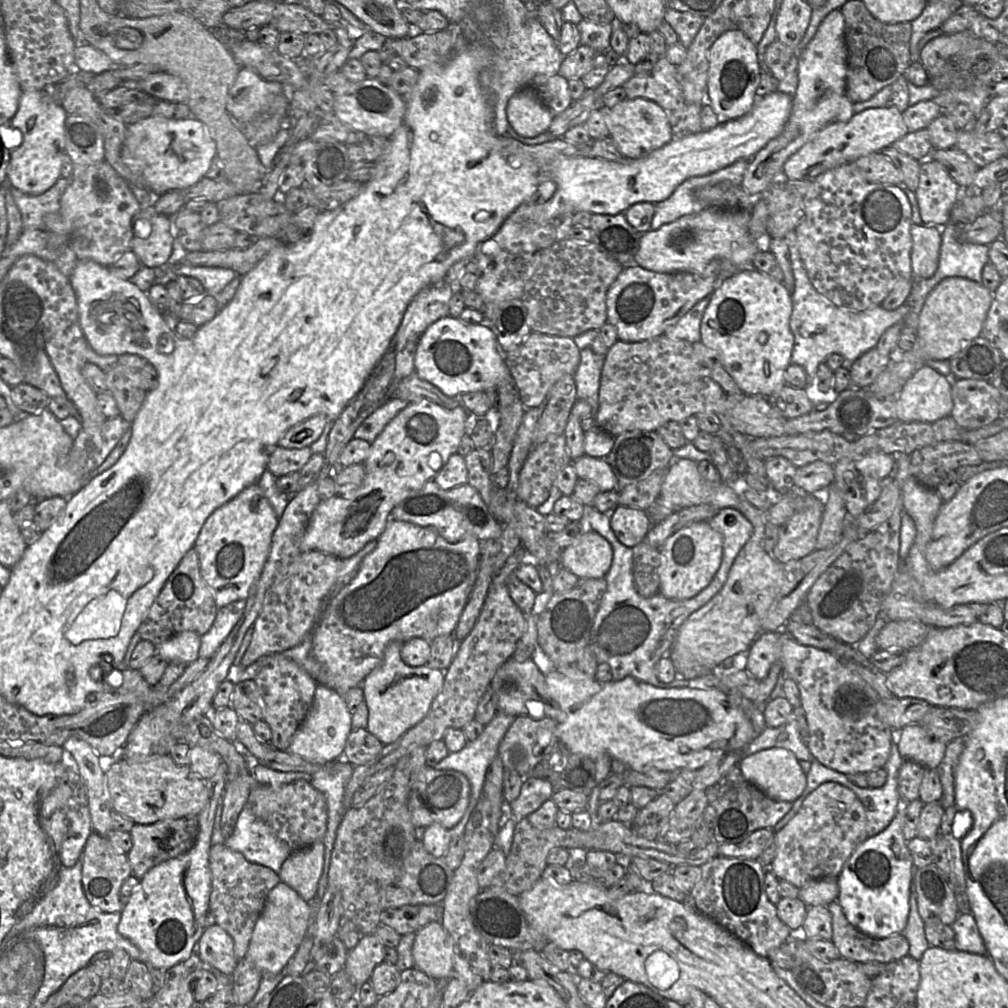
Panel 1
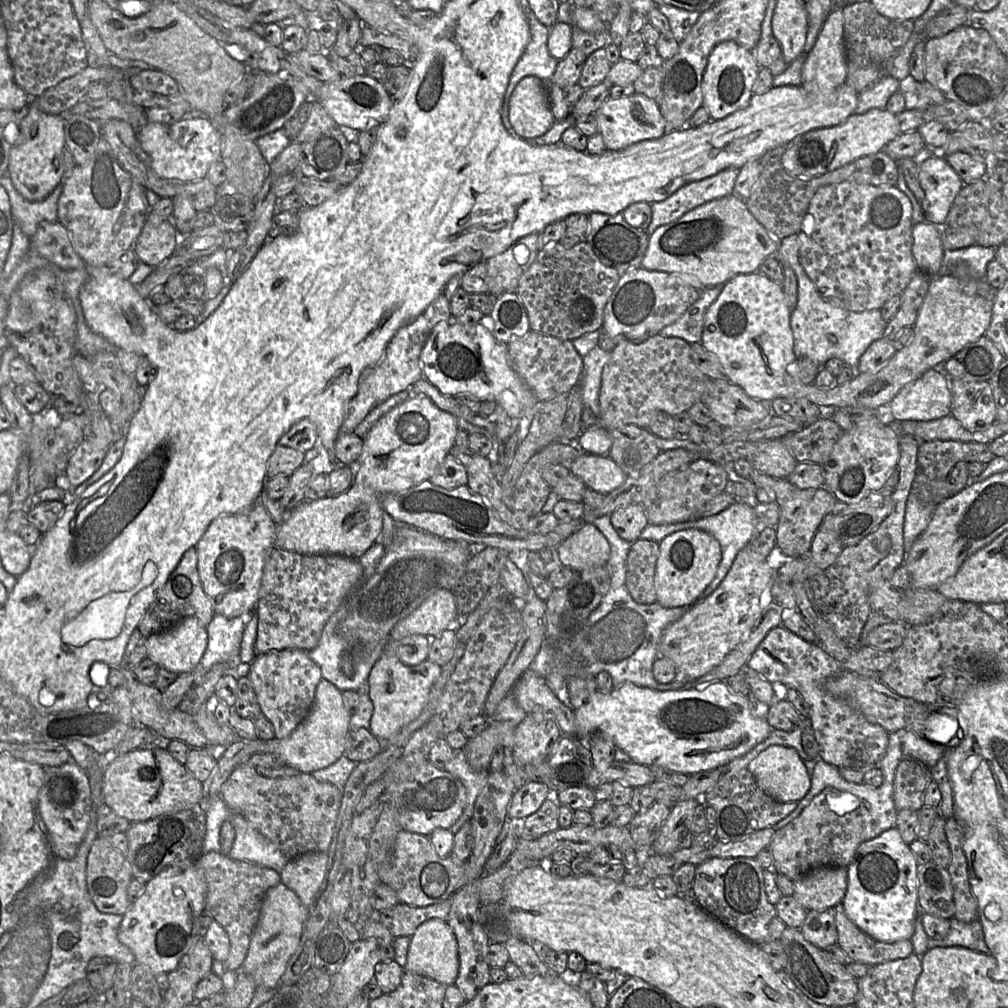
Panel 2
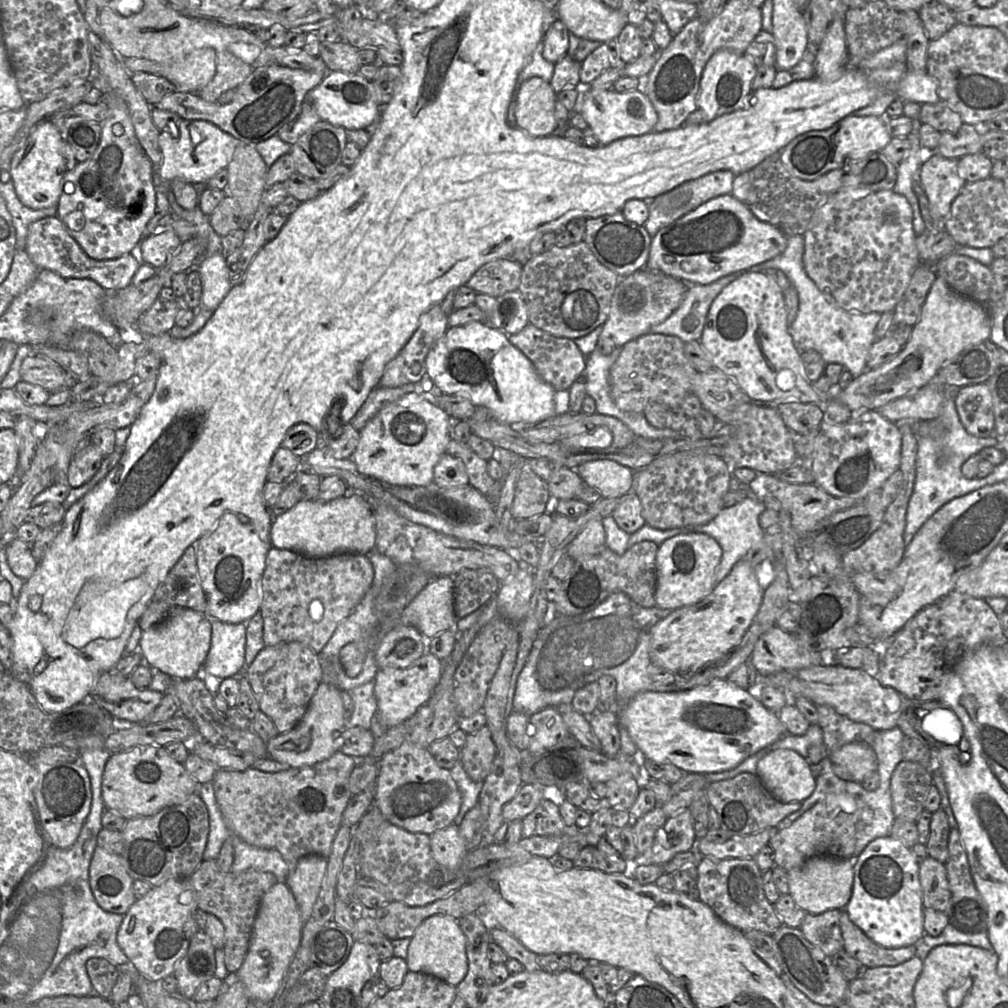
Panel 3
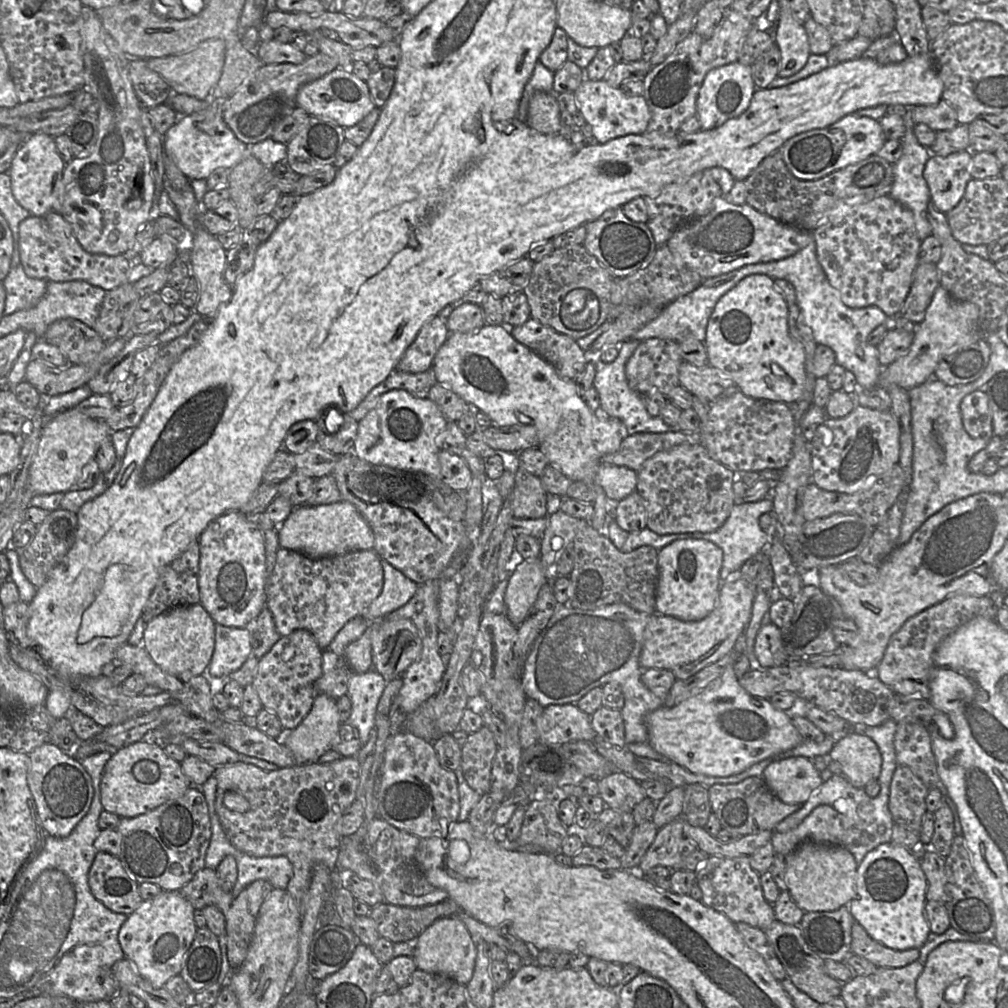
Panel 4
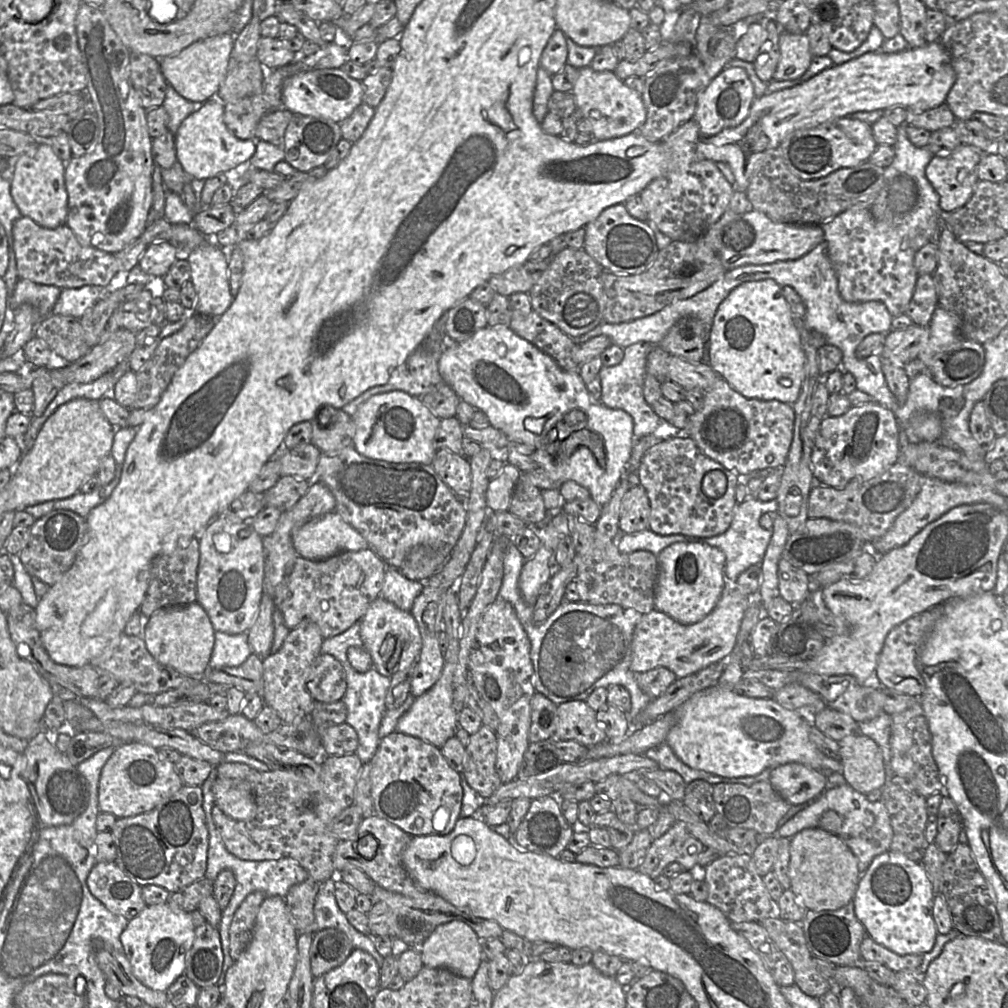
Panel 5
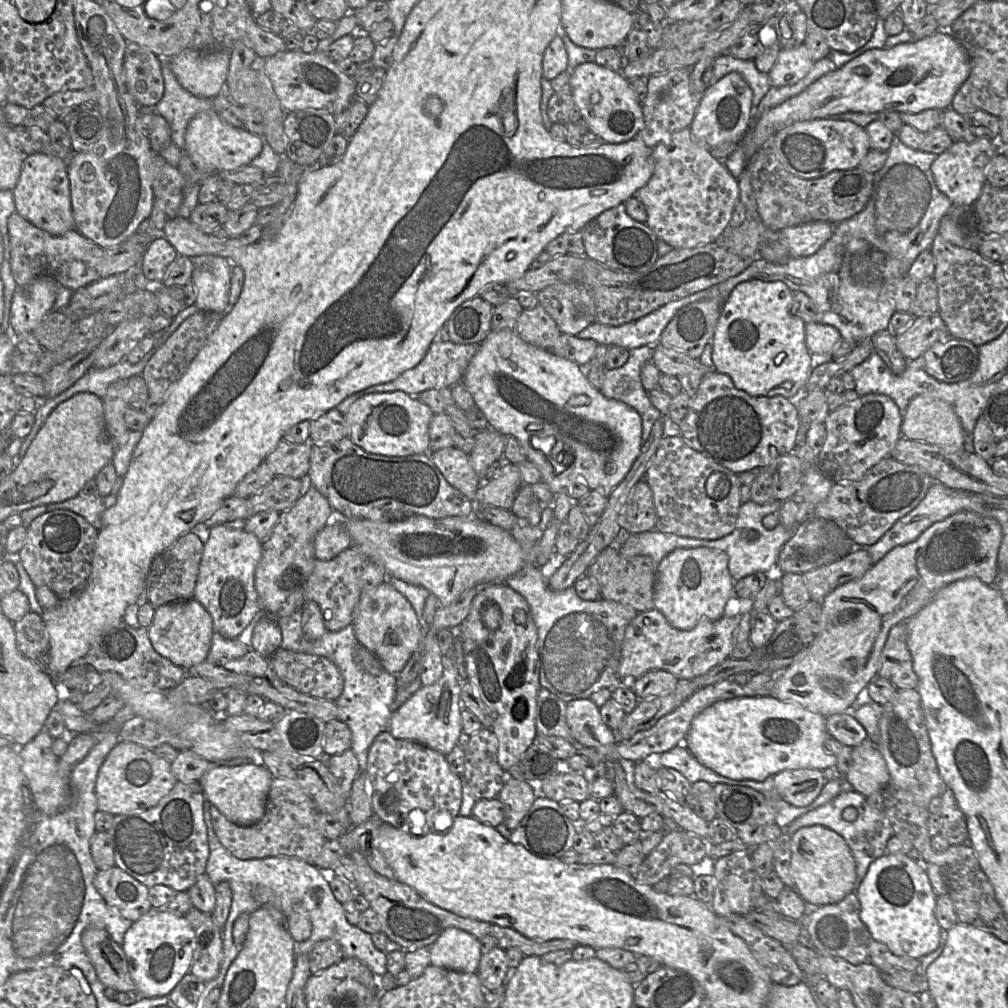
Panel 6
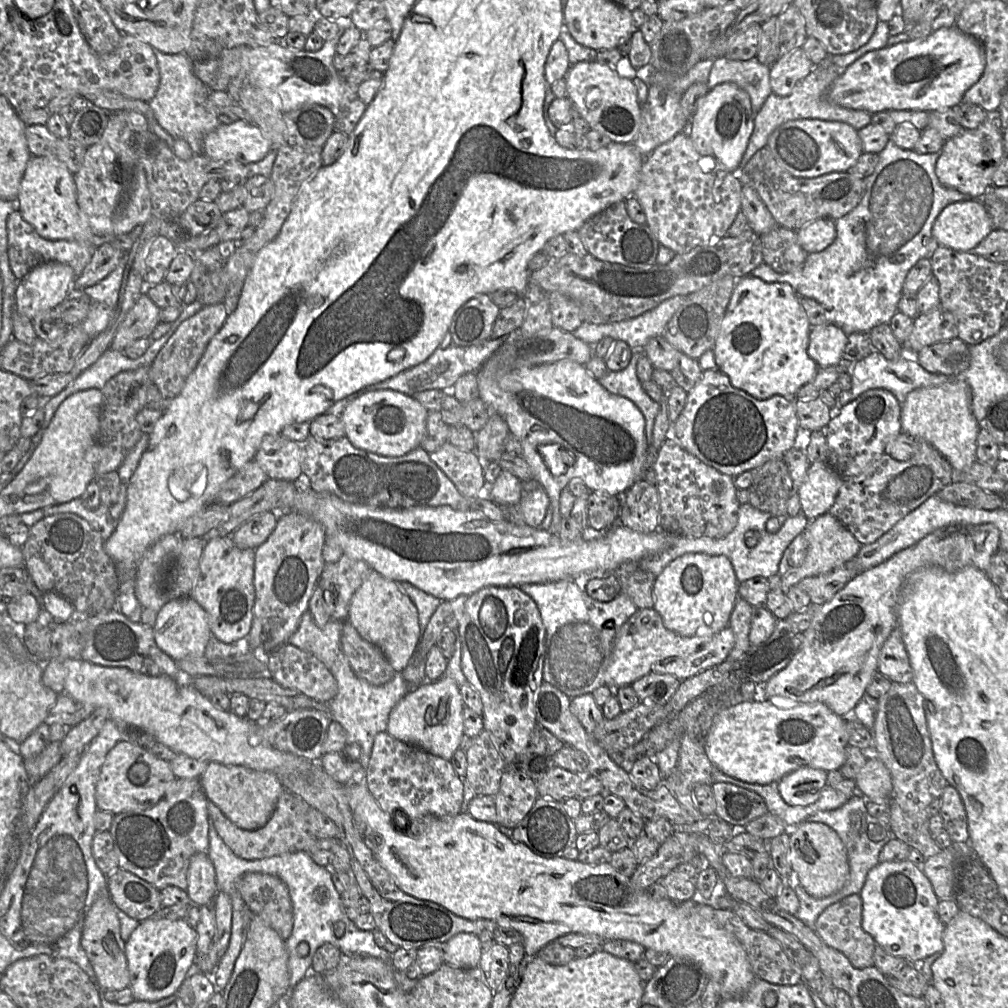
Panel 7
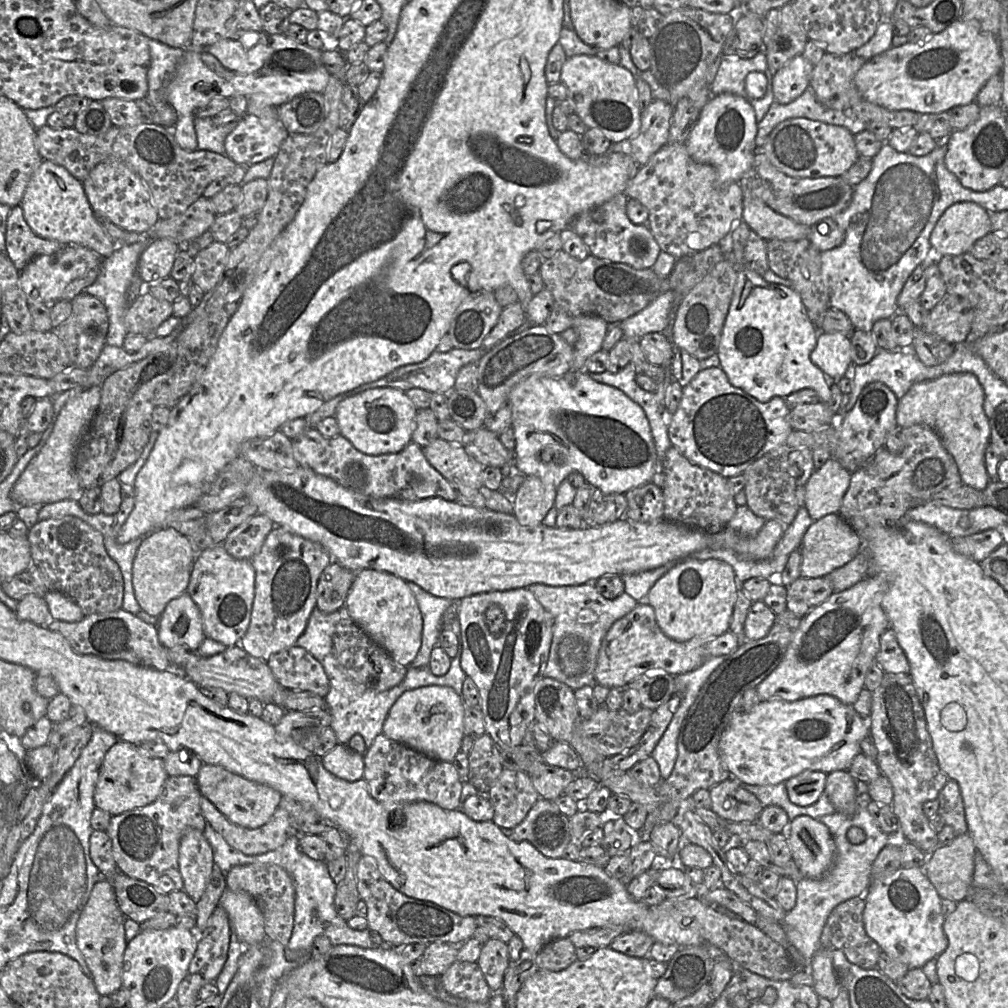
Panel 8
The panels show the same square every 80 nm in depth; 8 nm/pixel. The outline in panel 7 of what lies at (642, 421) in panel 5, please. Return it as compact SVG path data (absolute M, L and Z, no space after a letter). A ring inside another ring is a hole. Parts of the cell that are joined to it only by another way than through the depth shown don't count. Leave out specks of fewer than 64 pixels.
M643 349L634 350L631 360L625 369L617 372L608 370L598 379L598 382L610 393L631 400L640 409L645 418L645 434L650 451L654 421L660 406L643 390L637 377L637 362L642 354Z

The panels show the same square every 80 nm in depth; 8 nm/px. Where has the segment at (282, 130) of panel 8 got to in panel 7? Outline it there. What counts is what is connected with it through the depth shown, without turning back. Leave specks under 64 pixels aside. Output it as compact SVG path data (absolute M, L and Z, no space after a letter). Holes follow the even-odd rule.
M239 119L230 125L221 124L203 139L206 156L243 165L261 161L271 148L270 140L263 136L257 125Z

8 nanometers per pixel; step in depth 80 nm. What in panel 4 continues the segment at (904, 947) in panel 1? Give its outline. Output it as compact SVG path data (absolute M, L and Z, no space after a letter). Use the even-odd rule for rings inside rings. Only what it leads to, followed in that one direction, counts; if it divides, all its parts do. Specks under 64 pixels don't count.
M856 921L851 928L851 953L868 960L877 968L901 968L919 959L919 949L897 951L887 948L870 938L865 929Z

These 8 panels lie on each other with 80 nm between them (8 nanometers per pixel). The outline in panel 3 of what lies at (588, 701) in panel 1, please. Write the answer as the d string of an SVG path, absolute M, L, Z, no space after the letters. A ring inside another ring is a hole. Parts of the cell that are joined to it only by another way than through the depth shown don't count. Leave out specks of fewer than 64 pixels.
M719 678L706 686L686 691L640 692L618 712L618 729L621 725L637 746L638 757L634 757L637 764L643 766L643 761L650 759L673 764L687 773L716 773L733 769L759 750L789 734L776 713L767 709L747 690Z

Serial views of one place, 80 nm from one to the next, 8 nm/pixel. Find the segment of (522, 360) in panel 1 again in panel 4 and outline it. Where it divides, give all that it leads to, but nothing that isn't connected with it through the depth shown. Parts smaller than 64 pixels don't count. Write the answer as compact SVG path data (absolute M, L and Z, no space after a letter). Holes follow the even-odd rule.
M532 317L520 326L507 328L516 341L551 364L563 379L574 380L590 360L575 340Z

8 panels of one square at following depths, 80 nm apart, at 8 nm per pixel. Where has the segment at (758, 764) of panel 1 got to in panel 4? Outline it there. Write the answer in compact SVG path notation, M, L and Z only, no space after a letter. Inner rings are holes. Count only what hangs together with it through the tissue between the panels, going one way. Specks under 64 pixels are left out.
M795 756L769 764L762 778L782 802L804 804L823 783L811 760Z

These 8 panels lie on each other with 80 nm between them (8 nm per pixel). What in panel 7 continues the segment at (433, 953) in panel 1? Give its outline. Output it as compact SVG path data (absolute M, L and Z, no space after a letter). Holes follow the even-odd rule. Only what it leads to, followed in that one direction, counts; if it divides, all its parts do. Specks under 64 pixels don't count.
M458 933L442 943L444 963L461 969L478 966L482 948L478 936L472 933Z

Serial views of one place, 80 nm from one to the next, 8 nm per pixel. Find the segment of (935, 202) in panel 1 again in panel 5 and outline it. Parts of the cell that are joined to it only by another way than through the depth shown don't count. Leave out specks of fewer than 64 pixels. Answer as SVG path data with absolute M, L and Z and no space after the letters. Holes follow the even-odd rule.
M961 144L954 151L934 156L925 175L937 194L944 213L964 206L979 181L977 168L983 153L976 147Z

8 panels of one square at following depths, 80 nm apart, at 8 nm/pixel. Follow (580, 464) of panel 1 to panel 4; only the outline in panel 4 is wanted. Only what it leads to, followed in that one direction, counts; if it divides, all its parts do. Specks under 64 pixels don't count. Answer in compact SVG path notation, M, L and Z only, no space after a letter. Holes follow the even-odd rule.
M602 463L596 473L595 482L613 503L635 491L637 472L623 466Z

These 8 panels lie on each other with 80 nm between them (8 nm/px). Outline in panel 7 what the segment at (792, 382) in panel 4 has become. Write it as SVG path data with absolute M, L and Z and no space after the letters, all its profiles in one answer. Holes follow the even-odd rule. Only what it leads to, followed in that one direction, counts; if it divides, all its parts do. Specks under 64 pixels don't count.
M751 274L737 279L713 347L717 369L729 377L732 386L759 400L774 395L794 400L797 391L815 378L819 366L807 353L812 326L800 298L788 283L768 283Z

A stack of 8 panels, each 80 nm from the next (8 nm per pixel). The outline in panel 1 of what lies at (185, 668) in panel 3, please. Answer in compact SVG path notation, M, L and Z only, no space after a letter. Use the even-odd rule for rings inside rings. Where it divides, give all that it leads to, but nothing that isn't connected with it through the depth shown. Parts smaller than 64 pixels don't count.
M183 631L156 645L156 654L168 663L188 665L199 657L200 646L199 634Z

